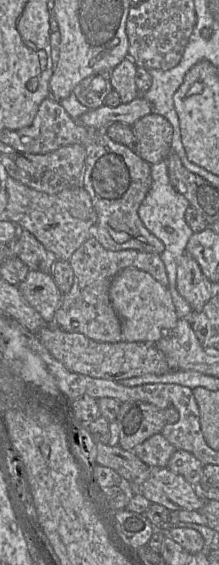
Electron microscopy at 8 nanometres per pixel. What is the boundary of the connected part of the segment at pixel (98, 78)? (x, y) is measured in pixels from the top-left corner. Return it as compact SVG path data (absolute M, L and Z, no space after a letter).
M101 72L81 81L73 93L82 105L94 110L105 104L105 99L112 90L111 72Z

